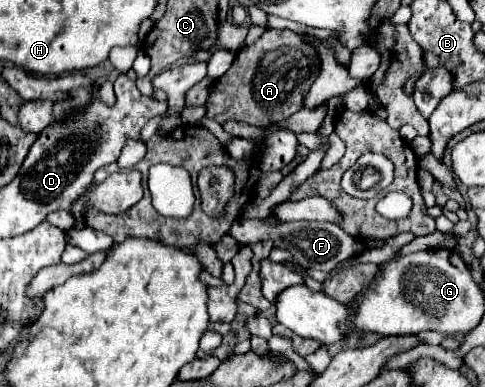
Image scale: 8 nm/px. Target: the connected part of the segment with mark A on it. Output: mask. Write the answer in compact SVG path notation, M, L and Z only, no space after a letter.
M267 29L259 41L253 45L243 47L237 55L229 71L219 77L211 85L211 95L207 101L207 117L213 117L217 123L225 123L229 119L243 121L249 125L259 125L259 127L269 127L273 123L279 123L293 115L295 111L301 109L301 101L311 87L311 81L319 75L319 57L315 49L311 49L297 33L289 29Z

